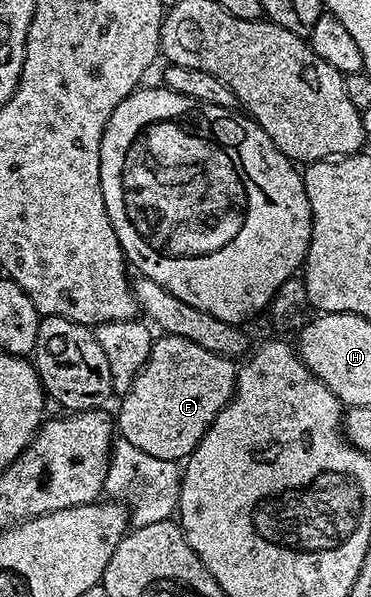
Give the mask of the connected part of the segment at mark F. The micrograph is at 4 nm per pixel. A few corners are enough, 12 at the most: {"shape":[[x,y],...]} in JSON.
{"shape":[[158,335],[120,397],[120,439],[184,461],[238,365]]}

